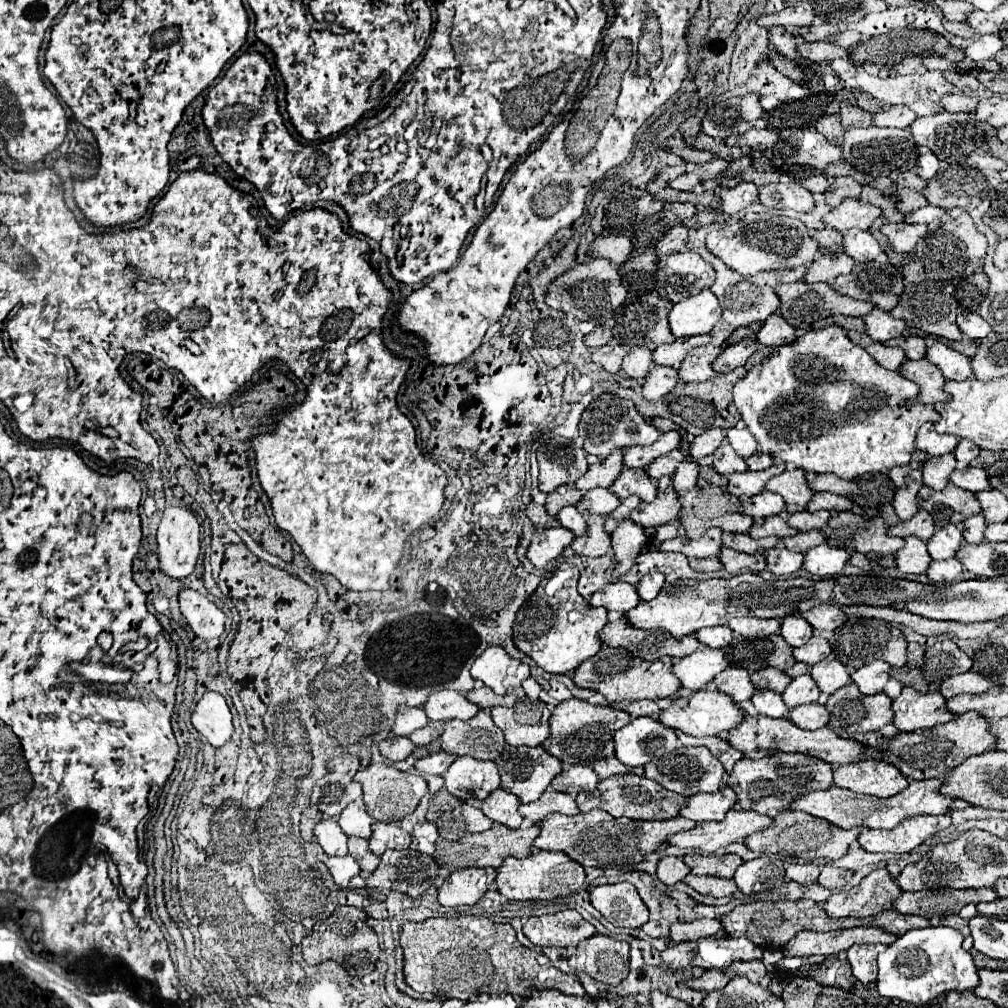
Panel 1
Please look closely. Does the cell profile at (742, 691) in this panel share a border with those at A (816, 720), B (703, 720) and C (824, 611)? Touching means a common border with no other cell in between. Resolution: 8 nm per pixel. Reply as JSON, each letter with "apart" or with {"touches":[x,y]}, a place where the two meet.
{"A":"apart","B":{"touches":[725,693]},"C":"apart"}

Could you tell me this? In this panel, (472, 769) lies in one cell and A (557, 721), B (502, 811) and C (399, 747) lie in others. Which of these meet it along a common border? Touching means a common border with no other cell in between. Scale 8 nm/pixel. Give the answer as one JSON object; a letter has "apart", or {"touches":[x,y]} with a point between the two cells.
{"A":"apart","B":{"touches":[491,793]},"C":"apart"}

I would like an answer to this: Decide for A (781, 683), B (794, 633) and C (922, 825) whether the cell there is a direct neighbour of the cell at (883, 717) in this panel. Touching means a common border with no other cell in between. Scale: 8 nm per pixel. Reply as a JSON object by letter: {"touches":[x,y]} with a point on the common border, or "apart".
{"A":"apart","B":"apart","C":"apart"}

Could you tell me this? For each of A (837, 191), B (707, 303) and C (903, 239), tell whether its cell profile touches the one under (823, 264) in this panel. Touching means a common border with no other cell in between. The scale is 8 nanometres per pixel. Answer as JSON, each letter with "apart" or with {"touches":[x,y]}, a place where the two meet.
{"A":"apart","B":"apart","C":"apart"}

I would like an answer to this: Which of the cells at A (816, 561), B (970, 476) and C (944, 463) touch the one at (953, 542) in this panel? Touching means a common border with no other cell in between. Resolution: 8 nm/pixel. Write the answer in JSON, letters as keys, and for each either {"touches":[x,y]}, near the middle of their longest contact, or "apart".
{"A":"apart","B":"apart","C":"apart"}

